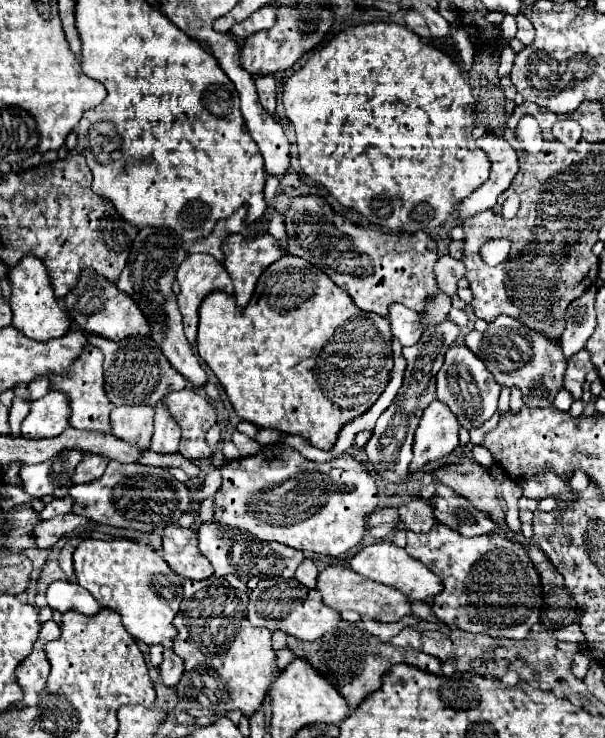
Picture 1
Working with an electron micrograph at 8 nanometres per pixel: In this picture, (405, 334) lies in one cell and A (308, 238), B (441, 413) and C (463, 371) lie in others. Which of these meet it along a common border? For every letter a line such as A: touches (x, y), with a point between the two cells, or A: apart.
A: touches (403, 304)
B: apart
C: apart

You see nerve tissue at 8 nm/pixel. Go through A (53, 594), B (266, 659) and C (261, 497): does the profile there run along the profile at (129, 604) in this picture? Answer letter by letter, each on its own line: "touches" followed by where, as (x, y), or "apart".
A: touches (89, 592)
B: touches (175, 617)
C: apart

